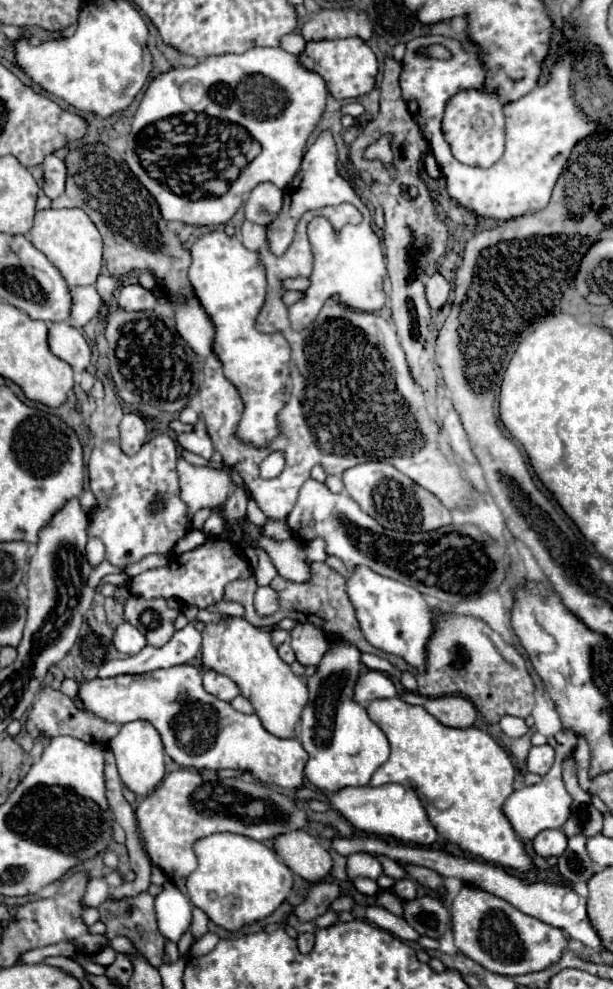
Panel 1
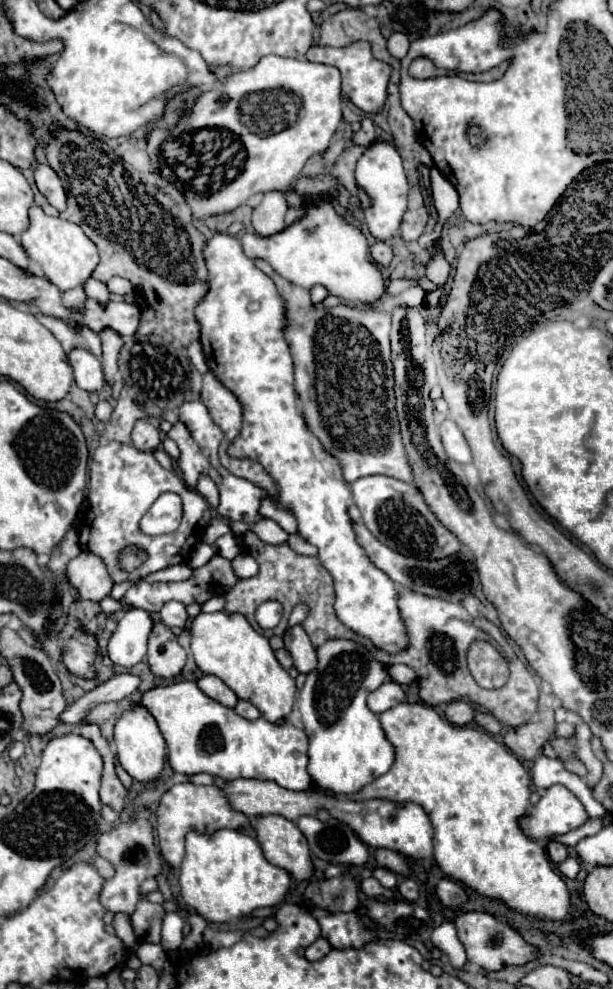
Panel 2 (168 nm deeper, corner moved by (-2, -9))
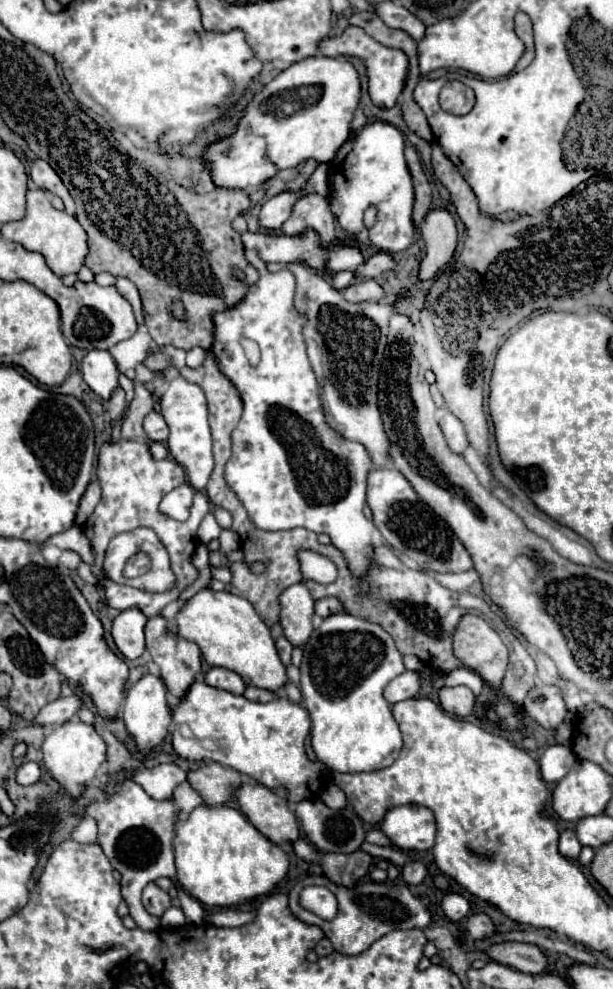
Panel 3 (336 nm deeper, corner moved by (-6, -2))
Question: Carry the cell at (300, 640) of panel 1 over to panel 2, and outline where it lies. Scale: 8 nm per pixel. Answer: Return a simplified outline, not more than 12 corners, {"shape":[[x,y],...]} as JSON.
{"shape":[[300,624],[286,628],[284,644],[298,672],[314,670],[314,646]]}

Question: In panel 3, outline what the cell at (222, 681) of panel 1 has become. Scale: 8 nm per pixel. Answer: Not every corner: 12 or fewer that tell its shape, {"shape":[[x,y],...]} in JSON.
{"shape":[[212,667],[208,685],[242,695],[246,685],[240,675],[224,667]]}

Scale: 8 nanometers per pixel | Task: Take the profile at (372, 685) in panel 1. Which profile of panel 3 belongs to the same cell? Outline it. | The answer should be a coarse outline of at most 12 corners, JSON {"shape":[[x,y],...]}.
{"shape":[[404,671],[394,677],[384,699],[394,705],[418,695],[420,675]]}

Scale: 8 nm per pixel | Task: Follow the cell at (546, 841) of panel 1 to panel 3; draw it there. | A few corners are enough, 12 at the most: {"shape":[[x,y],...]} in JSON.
{"shape":[[574,831],[560,835],[560,853],[578,859],[582,845]]}

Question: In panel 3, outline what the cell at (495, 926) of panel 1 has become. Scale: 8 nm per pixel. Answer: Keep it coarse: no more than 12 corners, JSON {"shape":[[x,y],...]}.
{"shape":[[486,913],[466,919],[466,931],[482,941],[496,935],[496,927]]}

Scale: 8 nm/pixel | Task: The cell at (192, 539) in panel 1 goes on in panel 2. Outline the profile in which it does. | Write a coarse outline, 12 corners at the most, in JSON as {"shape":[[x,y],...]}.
{"shape":[[196,544],[190,554],[188,566],[200,568],[214,554],[210,544]]}

